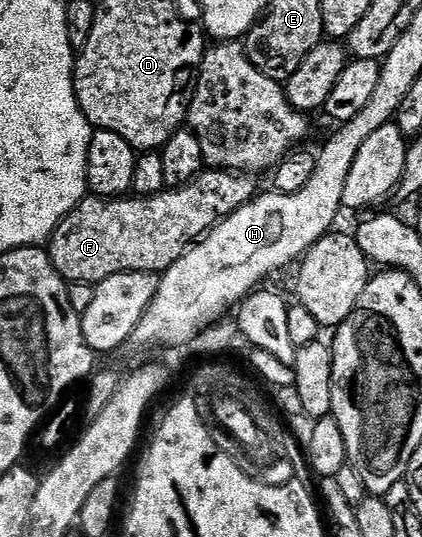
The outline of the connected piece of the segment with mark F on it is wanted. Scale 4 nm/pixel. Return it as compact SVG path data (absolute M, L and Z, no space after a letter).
M204 169L188 185L141 197L87 197L50 236L52 265L67 284L99 284L121 271L166 271L206 232L256 195L253 174Z

